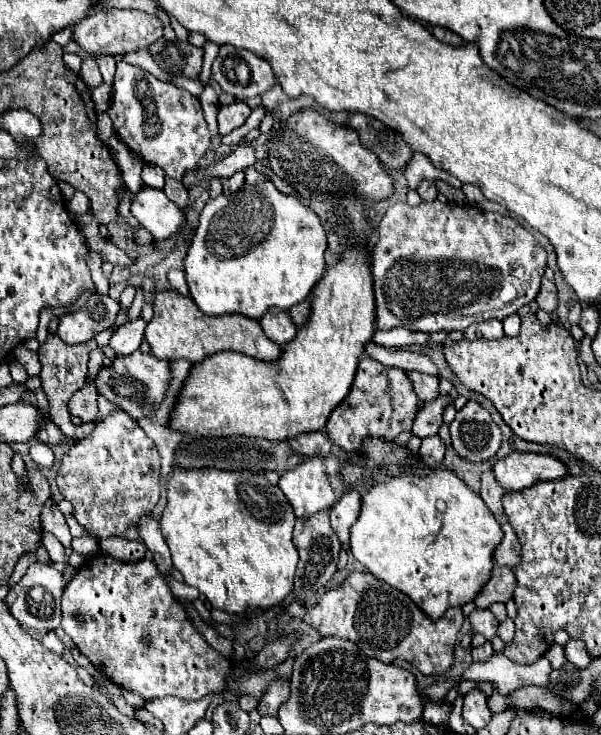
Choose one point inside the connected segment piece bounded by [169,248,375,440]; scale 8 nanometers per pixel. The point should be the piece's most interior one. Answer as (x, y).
(228, 394)

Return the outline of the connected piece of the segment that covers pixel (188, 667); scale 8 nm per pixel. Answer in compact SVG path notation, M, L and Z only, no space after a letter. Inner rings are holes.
M95 556L87 560L73 580L67 584L61 600L61 628L71 636L75 646L89 658L89 662L109 680L125 690L139 692L145 700L175 696L183 700L201 700L207 694L225 690L225 674L231 662L213 650L189 622L183 606L173 598L165 580L159 576L151 560L121 564L111 556ZM141 636L151 638L149 650L141 650Z

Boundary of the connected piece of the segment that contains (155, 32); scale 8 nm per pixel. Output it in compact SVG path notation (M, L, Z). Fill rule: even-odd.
M101 10L95 12L91 16L87 16L85 20L81 20L77 24L77 28L73 28L73 40L91 56L101 56L101 54L127 54L127 52L135 52L139 48L149 48L149 44L153 44L155 40L159 40L163 36L163 28L161 28L161 20L159 18L151 18L145 12L135 12L135 10Z

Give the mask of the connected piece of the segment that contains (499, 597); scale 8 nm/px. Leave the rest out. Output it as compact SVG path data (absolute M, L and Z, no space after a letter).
M495 566L485 588L477 594L475 606L489 608L493 602L507 602L513 596L513 588L515 588L513 580L515 578L513 578L513 572L509 568Z

